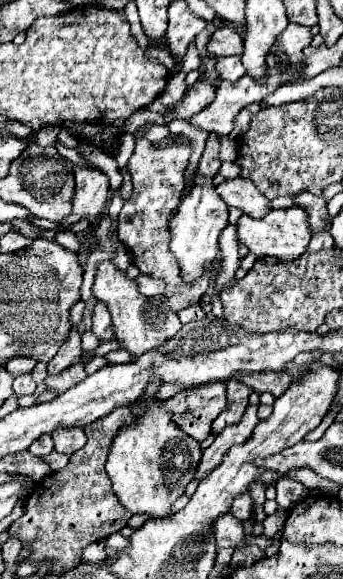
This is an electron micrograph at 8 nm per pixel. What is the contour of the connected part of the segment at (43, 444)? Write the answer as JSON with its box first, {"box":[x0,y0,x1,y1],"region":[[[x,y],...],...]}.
{"box":[30,434,54,456],"region":[[[46,434],[46,436],[42,436],[42,438],[38,438],[38,442],[34,442],[34,446],[30,446],[30,454],[34,454],[34,456],[46,456],[46,454],[50,454],[54,450],[54,442],[52,442],[52,437],[50,434]]]}

